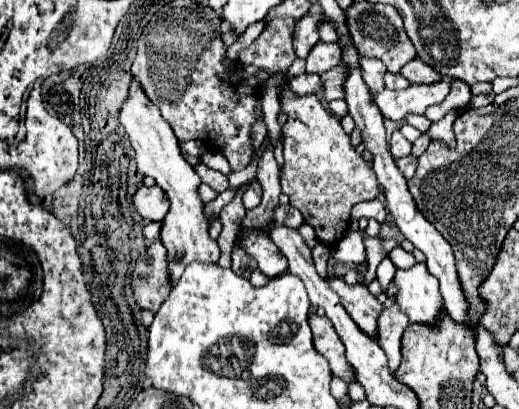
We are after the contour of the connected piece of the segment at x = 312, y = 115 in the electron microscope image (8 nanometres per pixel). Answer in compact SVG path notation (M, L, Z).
M284 87L280 105L288 115L288 121L282 125L282 191L290 195L290 205L296 207L304 215L304 221L316 231L318 241L336 245L348 231L352 207L382 195L372 163L356 153L350 143L350 135L346 135L340 125L340 119L324 109L318 97L296 97L288 87Z

